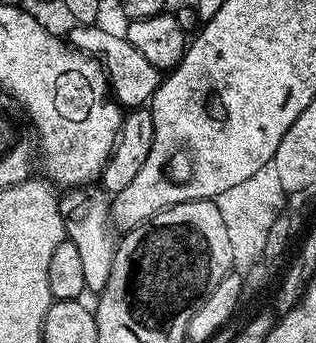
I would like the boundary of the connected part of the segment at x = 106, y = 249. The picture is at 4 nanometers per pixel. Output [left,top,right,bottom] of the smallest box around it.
[59,185,119,293]

